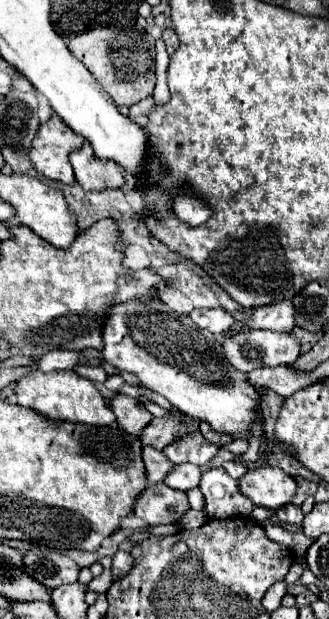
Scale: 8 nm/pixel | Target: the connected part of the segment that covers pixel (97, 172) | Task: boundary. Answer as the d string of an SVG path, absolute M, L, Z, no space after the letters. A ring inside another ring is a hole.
M84 144L80 150L72 152L70 162L74 166L78 184L86 192L116 190L116 188L122 188L126 182L120 168L116 168L116 164L100 164L100 160L96 160L96 156L94 156L92 148L88 148L88 144Z

